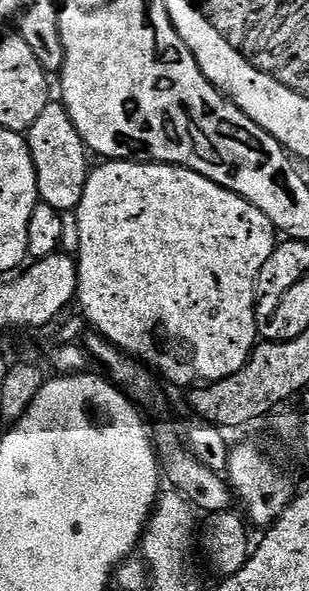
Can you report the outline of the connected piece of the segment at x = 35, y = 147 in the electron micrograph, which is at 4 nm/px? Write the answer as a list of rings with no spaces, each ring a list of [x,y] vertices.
[[[50,100],[47,108],[43,108],[39,120],[35,120],[35,124],[31,124],[27,131],[27,141],[35,164],[38,199],[60,212],[76,211],[77,205],[83,200],[83,188],[89,179],[90,155],[85,141],[79,136],[71,116],[60,101]]]

